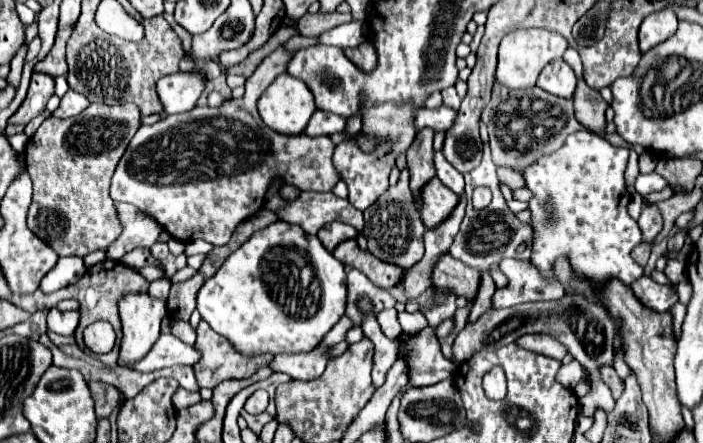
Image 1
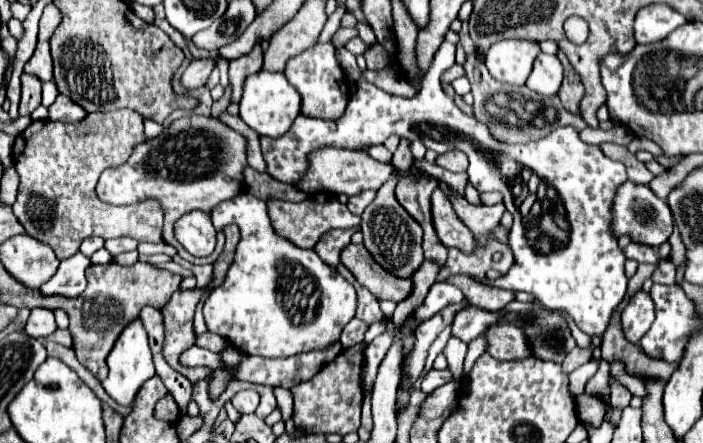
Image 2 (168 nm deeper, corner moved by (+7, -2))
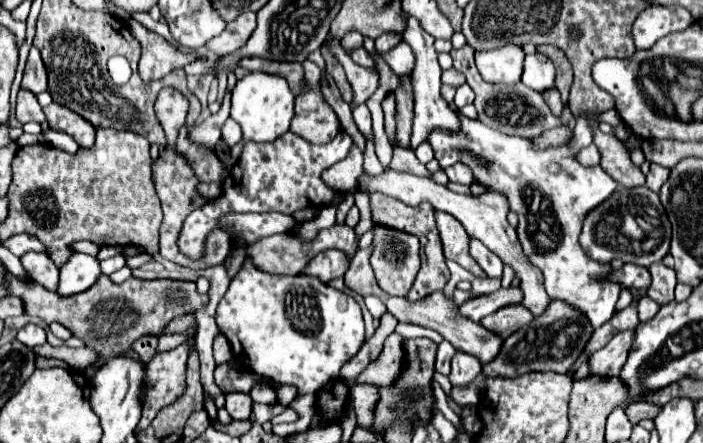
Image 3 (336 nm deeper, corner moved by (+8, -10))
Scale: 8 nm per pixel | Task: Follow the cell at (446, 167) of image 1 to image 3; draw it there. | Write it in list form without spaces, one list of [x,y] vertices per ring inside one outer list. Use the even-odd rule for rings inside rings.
[[[470,237],[470,255],[476,259],[476,263],[486,271],[488,277],[502,277],[502,261],[478,239]]]

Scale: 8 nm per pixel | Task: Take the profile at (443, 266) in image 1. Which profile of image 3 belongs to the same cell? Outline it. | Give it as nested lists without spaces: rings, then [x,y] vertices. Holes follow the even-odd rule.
[[[508,305],[502,307],[500,311],[492,313],[490,317],[482,319],[482,325],[494,333],[498,333],[500,337],[508,337],[512,335],[512,331],[528,325],[534,319],[534,315],[524,307],[524,305]]]

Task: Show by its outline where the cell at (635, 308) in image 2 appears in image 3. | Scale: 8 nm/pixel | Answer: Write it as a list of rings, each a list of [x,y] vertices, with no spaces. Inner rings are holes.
[[[634,329],[620,331],[614,335],[614,339],[606,347],[602,347],[598,353],[594,353],[588,361],[592,375],[602,375],[602,377],[620,375],[620,371],[628,359],[628,353],[632,349],[634,335],[636,335]]]

